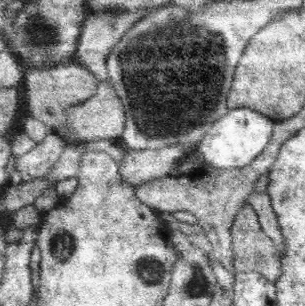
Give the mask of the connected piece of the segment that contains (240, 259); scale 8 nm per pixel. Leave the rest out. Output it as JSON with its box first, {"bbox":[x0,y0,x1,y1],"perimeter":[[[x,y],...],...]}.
{"bbox":[231,203,283,282],"perimeter":[[[249,203],[237,212],[231,226],[235,271],[259,272],[270,282],[283,273],[275,243],[263,231],[256,211]]]}

